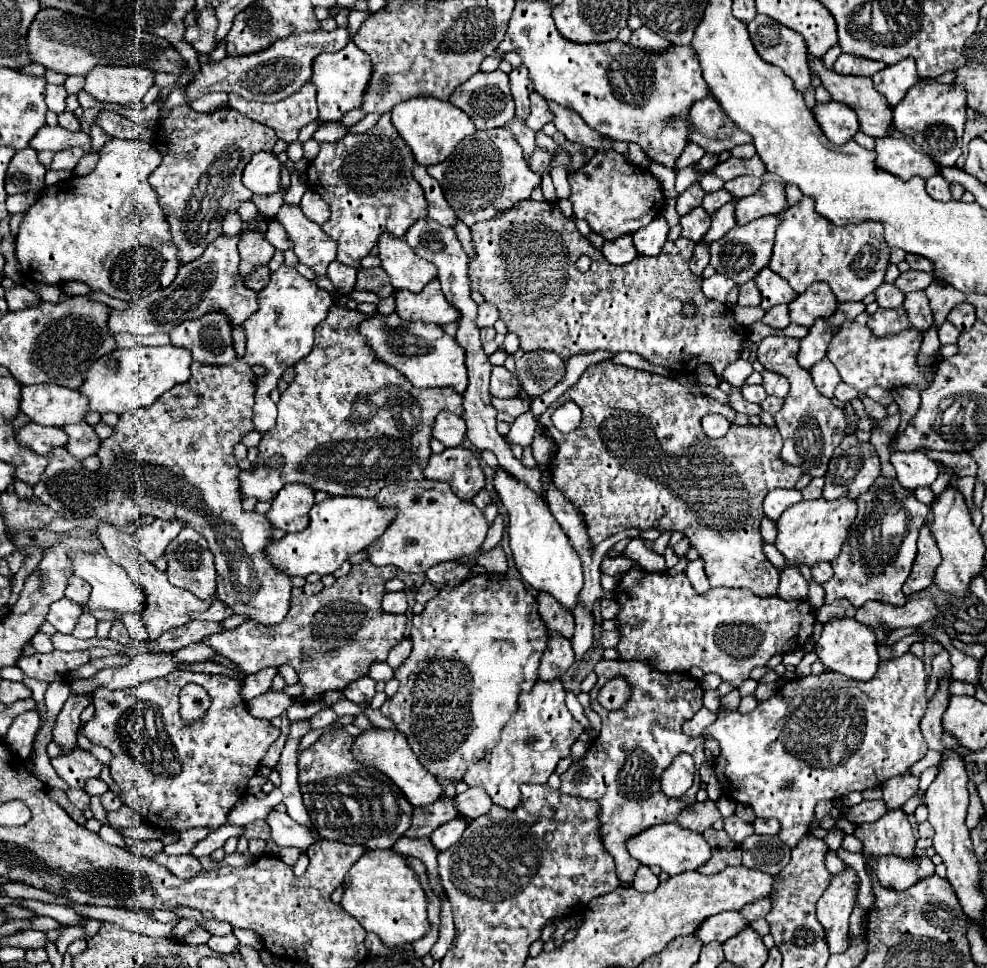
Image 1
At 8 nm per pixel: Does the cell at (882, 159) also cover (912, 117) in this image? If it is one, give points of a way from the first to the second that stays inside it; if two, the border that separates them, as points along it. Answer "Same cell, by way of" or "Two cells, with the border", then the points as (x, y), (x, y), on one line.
Two cells, with the border (894, 127), (901, 132), (903, 138), (913, 139), (915, 144), (923, 148), (943, 168)

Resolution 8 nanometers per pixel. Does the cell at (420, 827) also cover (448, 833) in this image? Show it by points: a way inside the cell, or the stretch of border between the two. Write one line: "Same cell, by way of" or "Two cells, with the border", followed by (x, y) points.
Two cells, with the border (429, 837), (431, 832), (435, 831), (435, 828), (439, 828), (439, 826), (446, 824), (449, 820), (454, 820), (458, 817)

